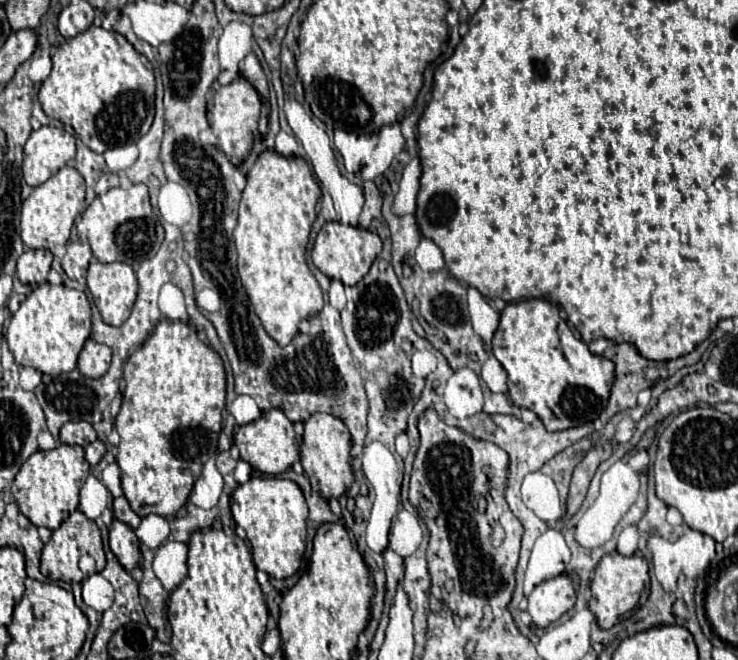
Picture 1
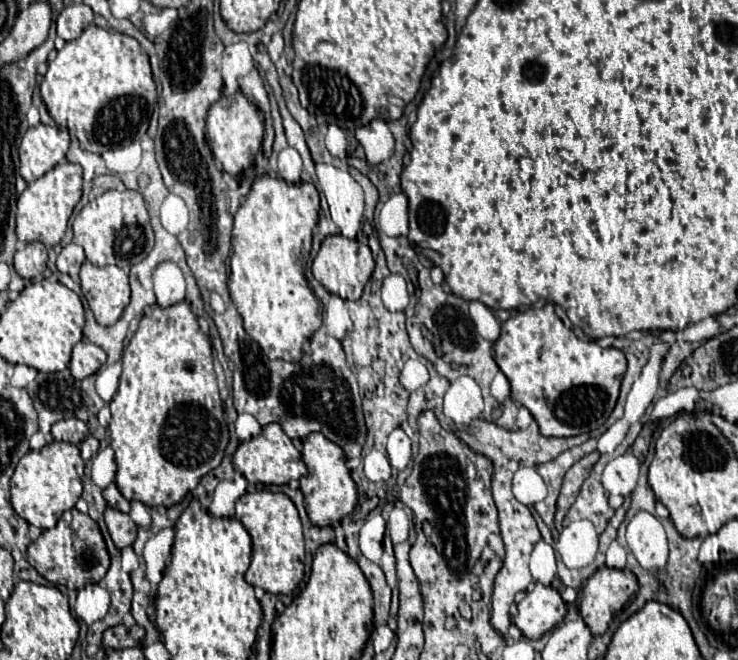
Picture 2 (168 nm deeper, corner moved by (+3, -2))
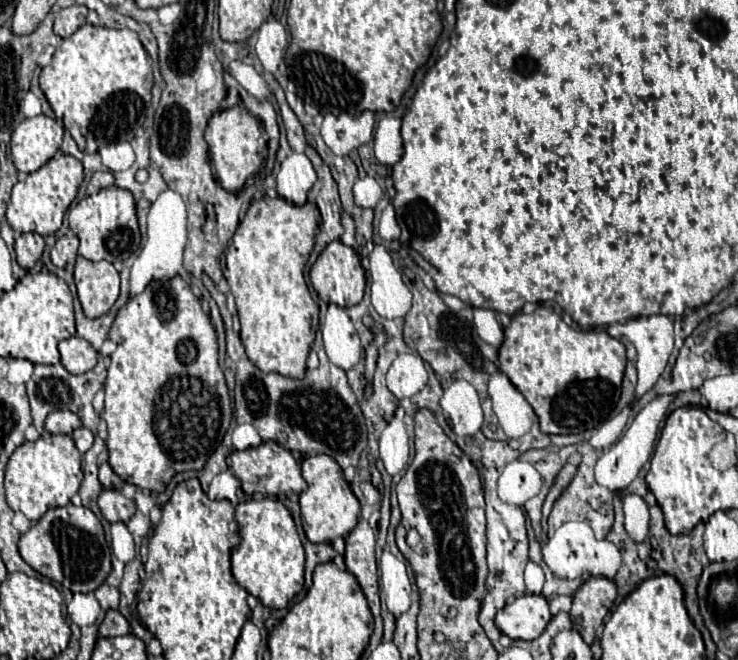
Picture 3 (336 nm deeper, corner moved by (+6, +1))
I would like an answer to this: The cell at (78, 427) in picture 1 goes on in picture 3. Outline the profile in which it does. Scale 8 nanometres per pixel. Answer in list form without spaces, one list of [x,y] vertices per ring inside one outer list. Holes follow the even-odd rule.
[[[56,410],[50,412],[46,418],[46,430],[52,434],[72,434],[80,426],[80,418],[70,410]]]

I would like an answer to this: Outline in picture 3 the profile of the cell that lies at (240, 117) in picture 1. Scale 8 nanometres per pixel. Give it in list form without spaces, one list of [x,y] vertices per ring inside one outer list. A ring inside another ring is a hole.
[[[234,106],[228,110],[216,112],[206,128],[206,142],[210,146],[212,166],[218,174],[218,184],[228,192],[238,192],[244,188],[246,180],[260,172],[264,164],[266,142],[262,138],[258,120],[248,114],[244,106]]]

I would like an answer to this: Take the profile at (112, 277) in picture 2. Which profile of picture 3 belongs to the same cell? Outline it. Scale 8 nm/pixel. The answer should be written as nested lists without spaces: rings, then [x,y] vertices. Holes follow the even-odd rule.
[[[80,256],[76,260],[74,282],[86,318],[98,318],[106,314],[120,292],[120,276],[106,260],[90,262]]]

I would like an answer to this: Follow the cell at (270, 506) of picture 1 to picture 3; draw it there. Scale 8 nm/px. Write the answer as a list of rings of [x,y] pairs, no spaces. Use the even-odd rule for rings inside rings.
[[[248,498],[236,508],[236,524],[240,544],[230,558],[236,582],[266,608],[286,608],[304,588],[304,548],[290,512],[274,498]]]

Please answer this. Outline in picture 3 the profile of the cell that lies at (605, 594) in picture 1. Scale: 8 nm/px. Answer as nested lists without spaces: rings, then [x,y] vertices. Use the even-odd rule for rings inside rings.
[[[604,576],[588,578],[582,588],[578,588],[570,620],[574,630],[580,632],[586,644],[592,644],[596,640],[596,630],[604,624],[606,614],[610,612],[616,598],[616,584]]]

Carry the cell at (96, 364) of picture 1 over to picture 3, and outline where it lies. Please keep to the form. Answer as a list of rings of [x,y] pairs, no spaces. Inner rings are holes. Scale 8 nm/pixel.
[[[70,336],[58,344],[60,362],[70,374],[84,374],[98,362],[98,352],[84,338]]]

